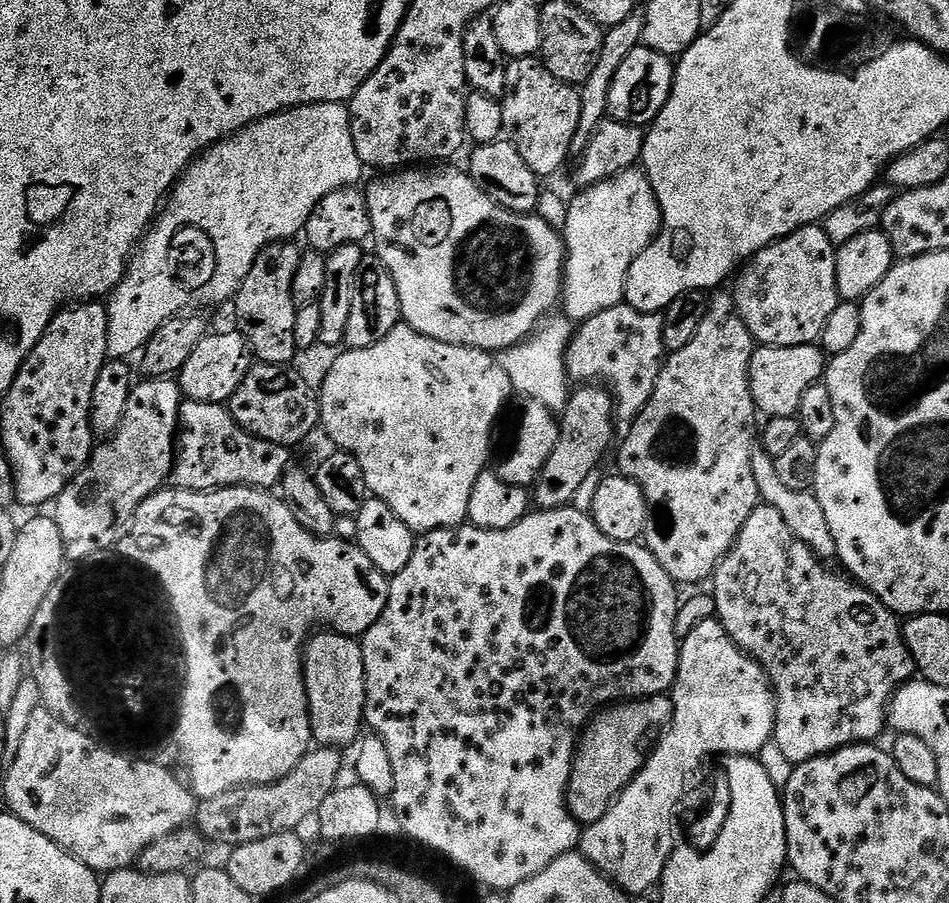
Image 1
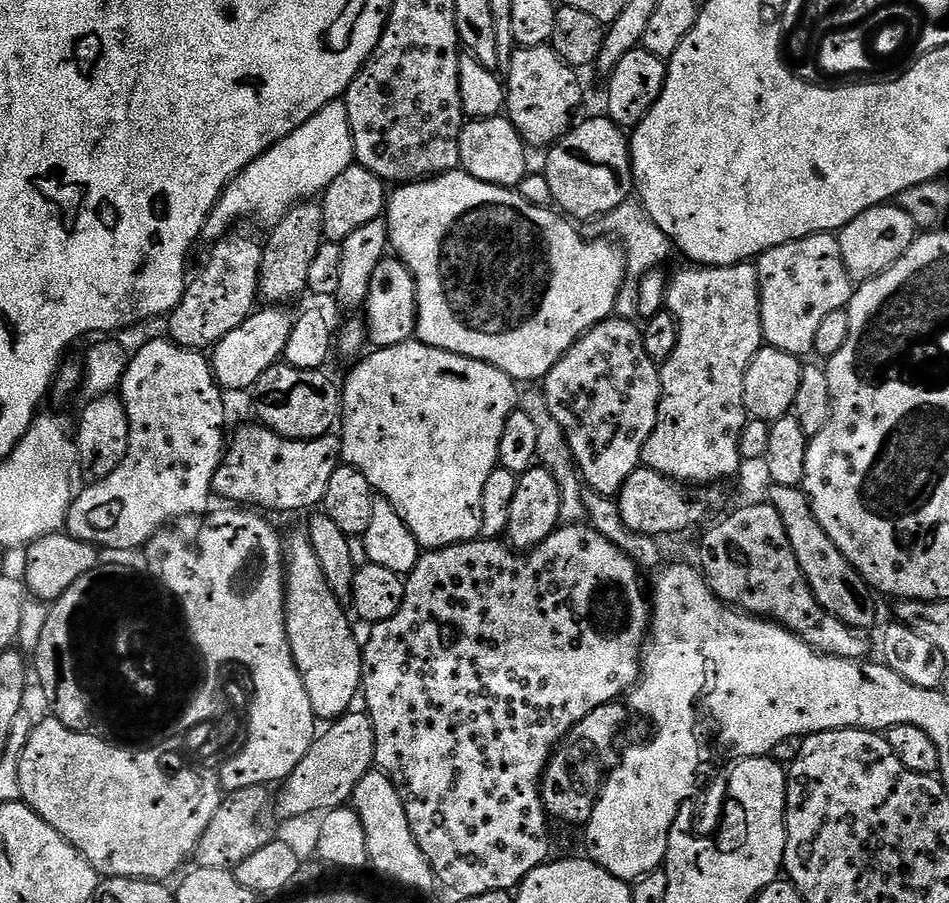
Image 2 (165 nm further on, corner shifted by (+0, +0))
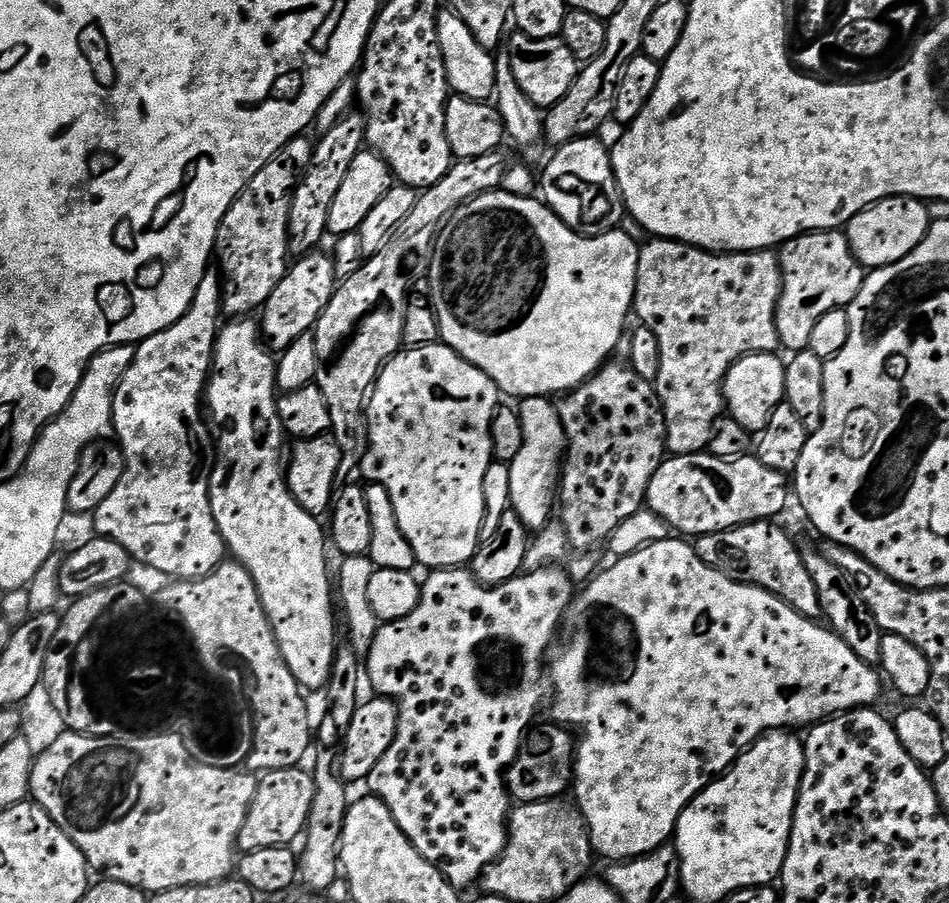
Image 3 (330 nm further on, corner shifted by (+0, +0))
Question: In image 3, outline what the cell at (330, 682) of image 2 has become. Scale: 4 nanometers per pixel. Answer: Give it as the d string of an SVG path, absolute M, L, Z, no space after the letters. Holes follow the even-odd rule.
M236 318L228 325L219 329L216 337L216 354L212 358L212 375L208 377L208 386L206 389L206 412L210 417L210 428L214 433L214 463L212 466L212 477L208 483L208 493L210 494L210 506L214 514L214 522L218 526L218 530L222 534L227 551L230 553L231 559L235 563L244 567L254 578L254 586L258 590L258 598L262 602L262 606L266 610L266 618L270 622L270 626L276 635L278 642L278 650L282 654L282 658L286 662L286 666L290 670L290 674L294 674L294 678L301 686L301 689L307 690L309 693L324 690L328 687L331 680L332 667L335 664L335 654L338 647L338 639L336 640L336 620L338 624L338 616L332 613L332 604L334 608L334 580L328 577L328 552L329 545L326 543L326 528L320 525L321 521L317 517L311 516L302 505L294 498L294 494L288 489L288 481L286 479L286 460L280 451L284 448L284 440L286 441L286 433L282 422L278 418L278 410L276 402L278 399L278 389L276 387L276 360L273 353L266 347L261 329L258 327L257 321L252 318Z

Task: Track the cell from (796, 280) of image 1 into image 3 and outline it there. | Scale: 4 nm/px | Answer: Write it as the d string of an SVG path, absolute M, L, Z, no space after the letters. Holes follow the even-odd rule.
M833 230L830 232L807 232L804 236L799 236L793 240L787 240L786 243L779 249L778 255L780 257L780 269L782 270L782 294L778 300L778 310L776 311L776 325L778 326L778 336L780 338L780 348L786 350L789 348L789 353L795 354L803 352L808 347L810 337L814 334L814 326L825 314L830 314L830 310L835 308L847 309L848 305L854 302L854 298L858 294L858 290L862 290L864 285L864 277L866 269L864 265L860 264L850 250L850 242L847 235L843 231Z

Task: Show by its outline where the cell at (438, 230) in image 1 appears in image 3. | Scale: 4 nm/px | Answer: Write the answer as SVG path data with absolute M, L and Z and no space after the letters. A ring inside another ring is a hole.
M503 190L483 192L466 202L445 222L436 240L436 249L432 255L432 265L428 268L426 284L432 287L430 303L436 311L436 321L440 327L440 340L452 348L466 362L478 366L496 383L505 397L546 396L559 397L573 392L580 384L585 384L595 372L613 359L612 351L621 344L626 336L624 323L634 308L636 299L636 275L640 244L633 240L629 232L613 230L600 236L582 236L574 229L566 227L547 204L532 196L515 196Z

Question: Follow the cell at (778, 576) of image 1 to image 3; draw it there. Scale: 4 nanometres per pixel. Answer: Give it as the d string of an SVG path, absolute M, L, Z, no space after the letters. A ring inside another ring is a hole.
M759 520L753 524L743 524L725 532L715 532L699 537L694 544L698 558L714 570L726 574L726 578L740 580L743 584L753 584L789 604L798 614L814 621L821 619L818 590L814 587L810 573L802 562L802 551L796 548L784 528L779 528L772 520Z

